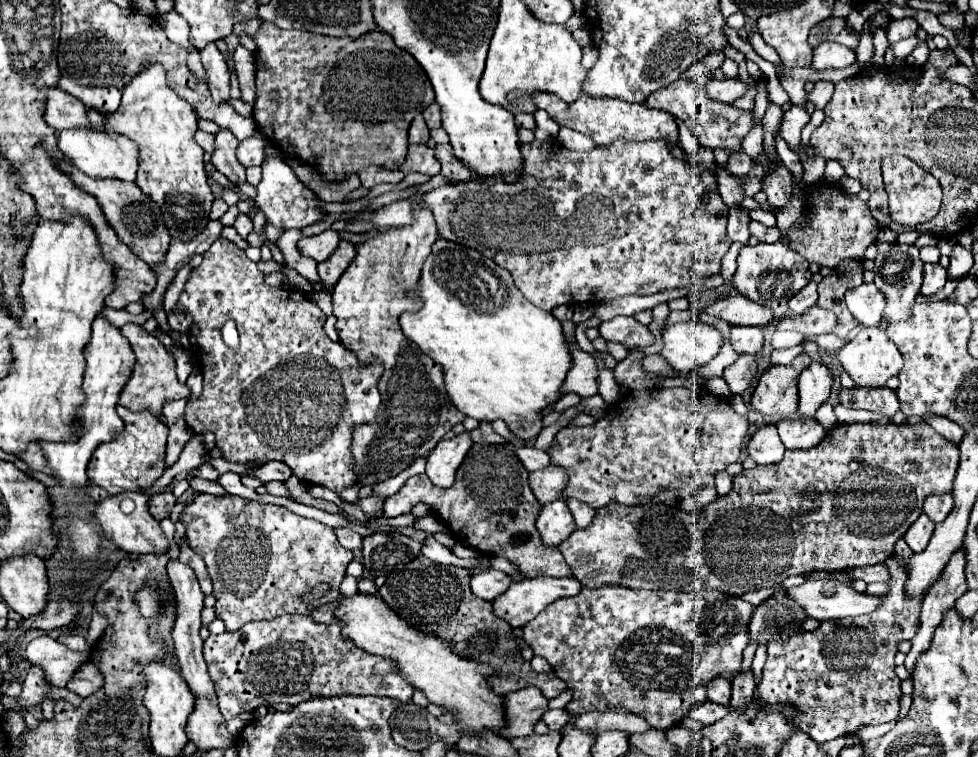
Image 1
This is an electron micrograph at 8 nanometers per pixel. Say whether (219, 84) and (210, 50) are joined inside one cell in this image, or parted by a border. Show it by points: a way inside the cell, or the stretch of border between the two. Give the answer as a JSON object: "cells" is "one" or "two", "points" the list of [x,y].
{"cells":"one","points":[[216,67]]}

